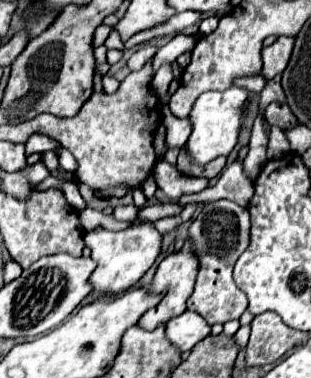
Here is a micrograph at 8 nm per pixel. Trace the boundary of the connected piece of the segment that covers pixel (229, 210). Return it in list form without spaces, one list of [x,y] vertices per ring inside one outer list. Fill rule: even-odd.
[[[217,200],[207,204],[197,220],[189,228],[189,238],[199,254],[199,274],[195,292],[187,302],[187,310],[201,314],[209,324],[225,324],[227,320],[239,320],[247,310],[247,298],[233,282],[233,266],[249,244],[249,212],[231,200]]]

